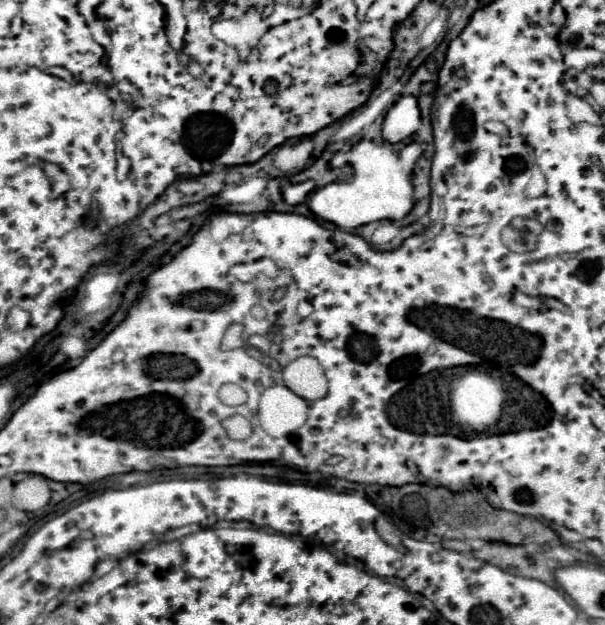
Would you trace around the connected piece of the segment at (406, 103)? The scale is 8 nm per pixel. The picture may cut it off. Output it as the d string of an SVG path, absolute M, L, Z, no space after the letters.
M399 96L399 100L391 106L383 124L383 138L391 144L397 144L411 134L417 132L421 124L419 106L415 96Z

